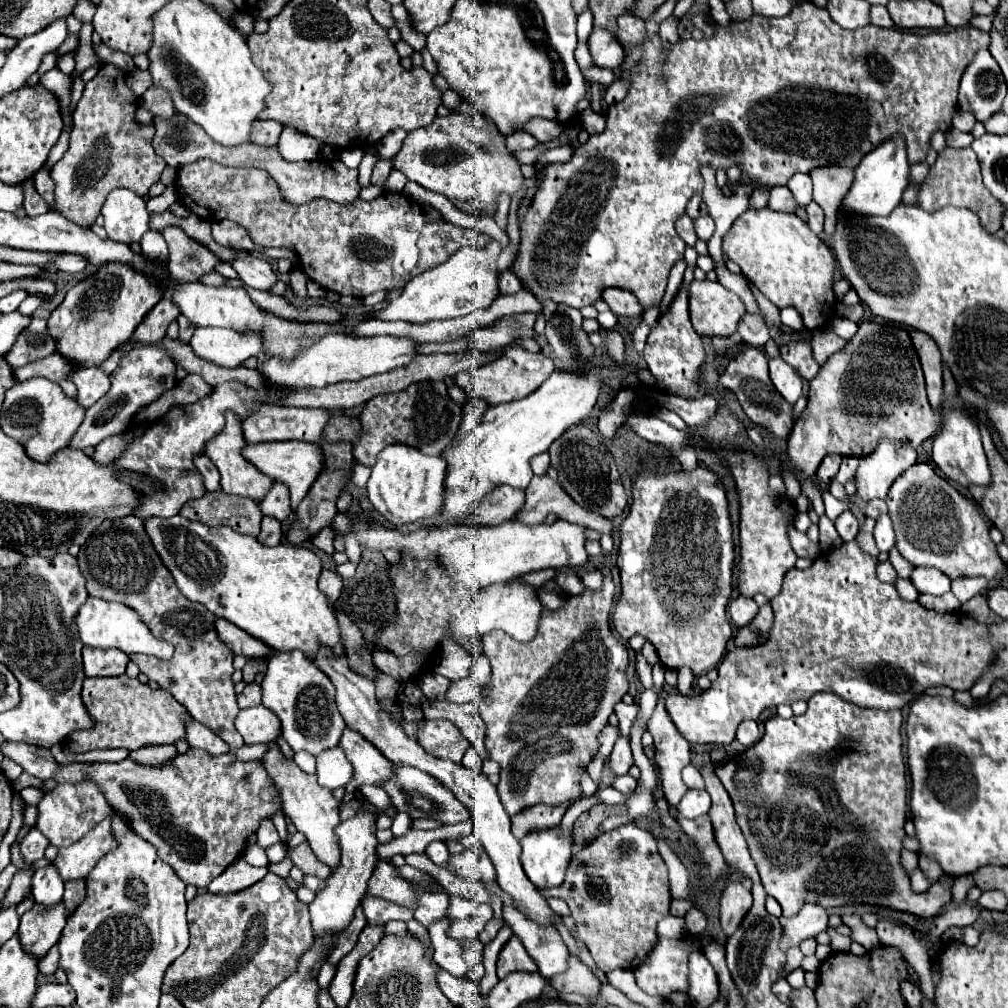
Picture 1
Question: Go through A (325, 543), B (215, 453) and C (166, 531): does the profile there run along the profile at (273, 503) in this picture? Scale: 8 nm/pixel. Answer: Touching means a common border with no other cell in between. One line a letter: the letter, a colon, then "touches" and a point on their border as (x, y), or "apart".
A: apart
B: touches (266, 493)
C: apart

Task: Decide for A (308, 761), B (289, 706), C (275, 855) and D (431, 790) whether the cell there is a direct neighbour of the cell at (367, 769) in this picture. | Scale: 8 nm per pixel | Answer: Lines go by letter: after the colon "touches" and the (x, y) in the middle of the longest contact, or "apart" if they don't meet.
A: apart
B: touches (340, 737)
C: apart
D: touches (392, 777)

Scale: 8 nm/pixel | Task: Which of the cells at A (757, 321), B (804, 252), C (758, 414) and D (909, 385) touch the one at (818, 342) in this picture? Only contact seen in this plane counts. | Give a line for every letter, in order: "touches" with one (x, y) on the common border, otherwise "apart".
A: apart
B: touches (820, 327)
C: apart
D: touches (834, 353)

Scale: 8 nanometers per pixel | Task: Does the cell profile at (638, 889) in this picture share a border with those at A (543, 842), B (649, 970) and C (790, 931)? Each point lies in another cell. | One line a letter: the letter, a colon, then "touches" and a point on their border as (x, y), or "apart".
A: touches (566, 869)
B: touches (647, 952)
C: apart

